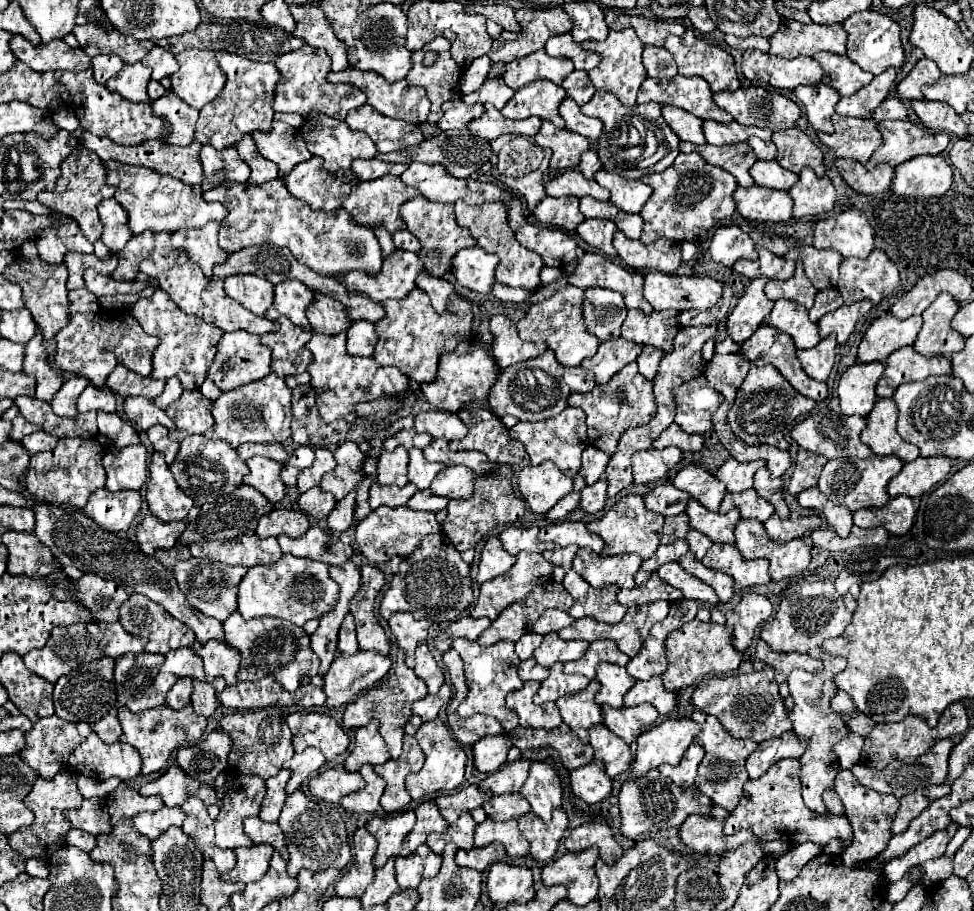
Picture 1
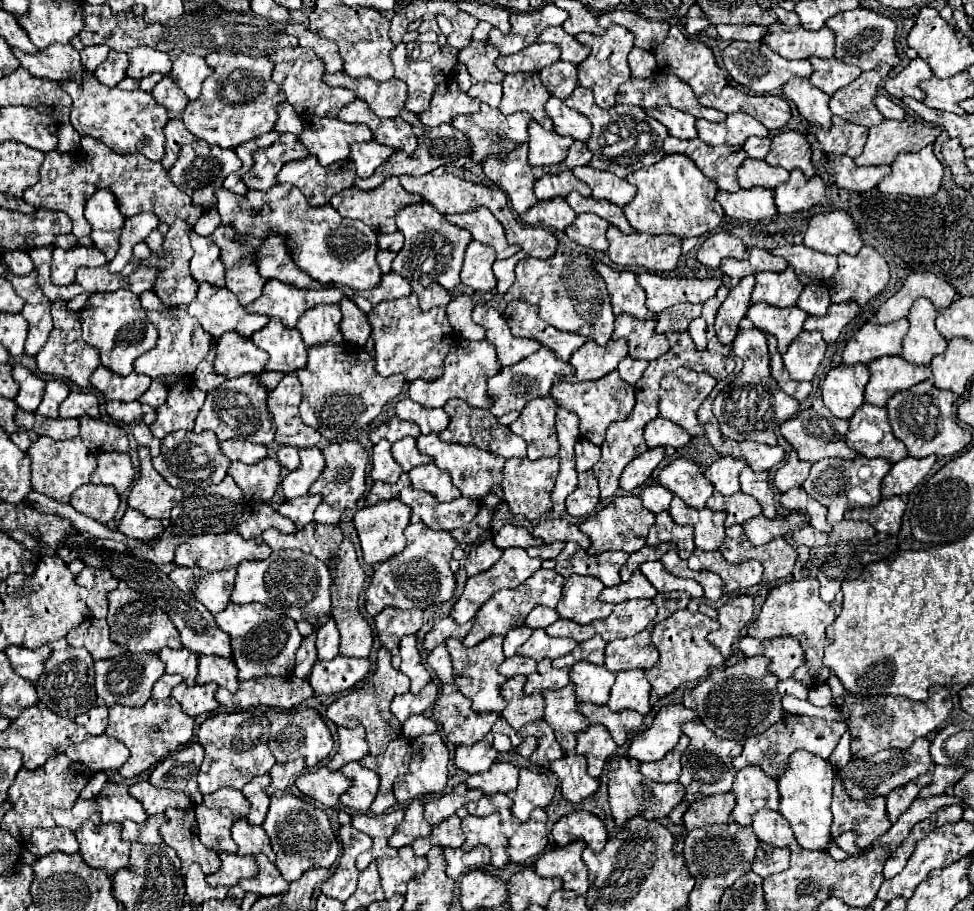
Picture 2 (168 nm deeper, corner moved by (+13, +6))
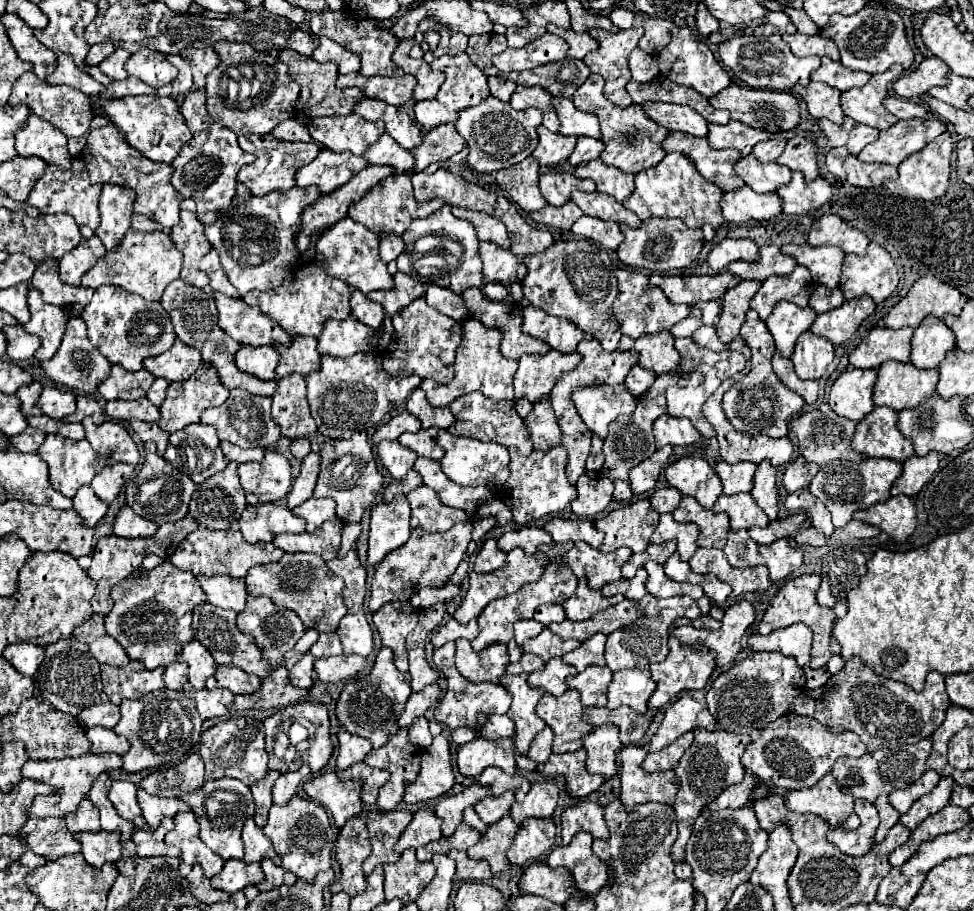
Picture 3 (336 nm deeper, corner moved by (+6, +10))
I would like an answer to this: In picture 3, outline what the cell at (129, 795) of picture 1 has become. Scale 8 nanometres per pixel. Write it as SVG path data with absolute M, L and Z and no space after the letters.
M116 780L116 782L112 782L108 798L114 804L116 812L122 818L132 820L136 828L150 828L148 822L144 820L142 812L140 812L140 806L138 806L138 800L136 800L136 790L138 790L136 784L126 782L126 780Z

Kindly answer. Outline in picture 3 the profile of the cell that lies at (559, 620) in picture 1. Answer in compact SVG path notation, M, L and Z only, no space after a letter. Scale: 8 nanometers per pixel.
M542 604L540 608L536 608L534 618L536 618L540 624L544 624L544 626L550 626L552 622L562 622L562 620L566 620L564 610L562 610L562 606L558 606L558 604Z

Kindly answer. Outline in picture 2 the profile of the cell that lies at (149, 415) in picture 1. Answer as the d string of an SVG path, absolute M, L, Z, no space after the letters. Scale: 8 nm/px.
M111 400L107 402L107 414L115 420L115 422L125 422L131 424L135 420L145 420L145 424L155 422L155 410L151 406L145 406L141 402L117 402Z

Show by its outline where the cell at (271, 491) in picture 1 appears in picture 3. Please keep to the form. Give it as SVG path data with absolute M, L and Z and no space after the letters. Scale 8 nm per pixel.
M272 448L266 450L262 462L238 464L238 474L248 504L276 502L284 498L292 486L290 462Z

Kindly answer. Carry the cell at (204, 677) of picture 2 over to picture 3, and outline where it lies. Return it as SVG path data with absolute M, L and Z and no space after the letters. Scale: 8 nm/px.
M218 666L216 674L206 680L206 688L228 688L234 694L252 694L260 688L260 678L252 676L240 668Z

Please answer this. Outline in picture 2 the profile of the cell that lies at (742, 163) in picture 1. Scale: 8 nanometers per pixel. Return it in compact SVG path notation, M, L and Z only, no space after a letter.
M673 136L665 138L663 150L667 154L685 154L691 158L697 168L717 184L723 192L737 192L737 168L747 158L741 146L709 146L703 140L679 140Z

